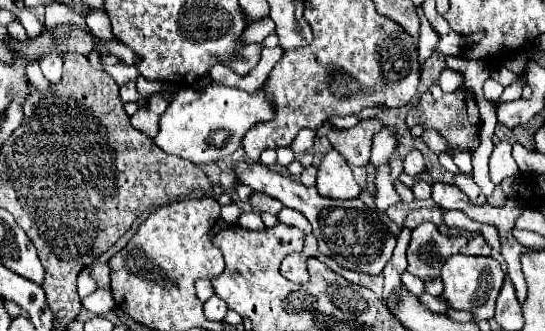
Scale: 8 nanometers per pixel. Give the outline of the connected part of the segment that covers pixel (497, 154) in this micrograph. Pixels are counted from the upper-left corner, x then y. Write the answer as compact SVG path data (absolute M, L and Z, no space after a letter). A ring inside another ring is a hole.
M505 141L494 146L489 159L489 174L494 184L500 184L505 178L515 176L519 168L512 156L512 146Z

